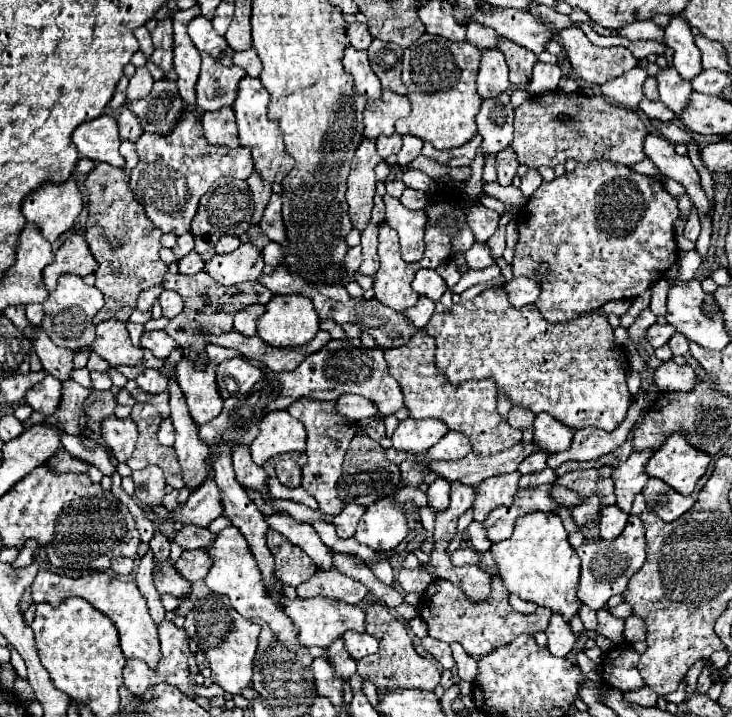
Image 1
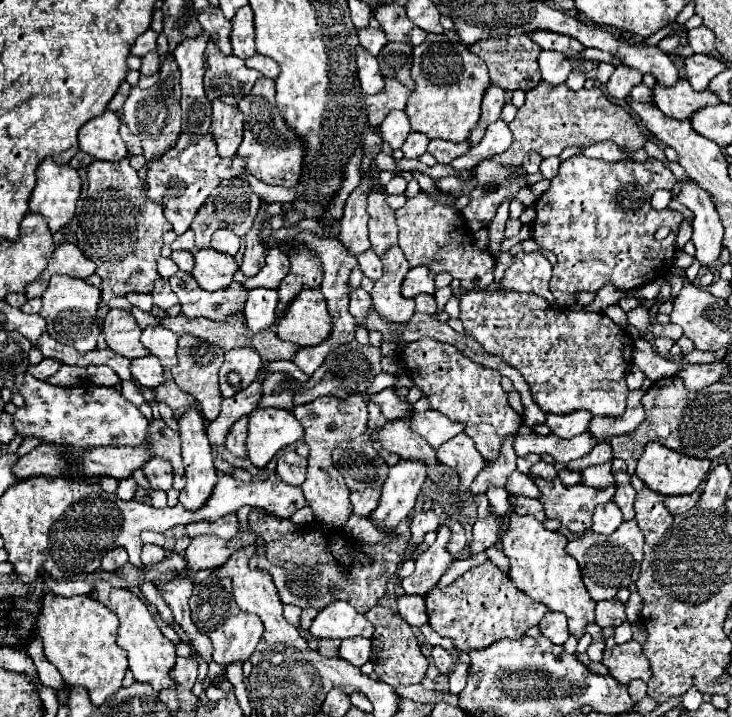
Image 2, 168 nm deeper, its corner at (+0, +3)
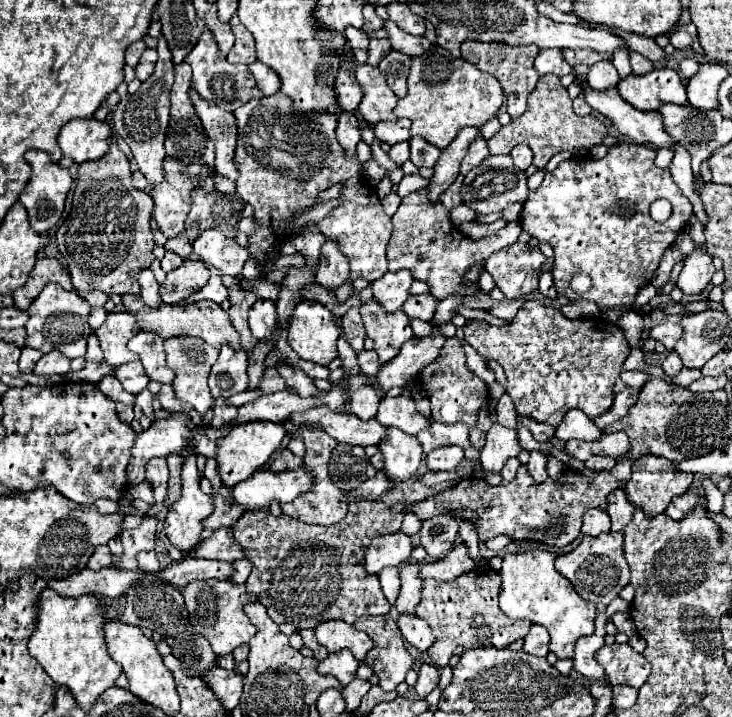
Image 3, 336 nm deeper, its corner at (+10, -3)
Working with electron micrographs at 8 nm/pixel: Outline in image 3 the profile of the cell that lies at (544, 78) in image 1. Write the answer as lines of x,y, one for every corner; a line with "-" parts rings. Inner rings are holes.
550,48
550,50
540,50
540,54
536,56
536,62
534,62
536,70
540,76
552,72
556,76
564,76
564,74
570,74
572,72
572,66
564,60
562,56
562,50
558,48

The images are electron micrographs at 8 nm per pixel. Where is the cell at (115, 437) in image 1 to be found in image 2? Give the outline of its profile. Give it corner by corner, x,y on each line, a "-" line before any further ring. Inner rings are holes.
18,374
16,386
26,402
26,406
14,414
14,428
22,436
38,436
44,442
80,448
138,446
144,442
148,420
116,388
104,388
92,382
74,388
52,386
30,374

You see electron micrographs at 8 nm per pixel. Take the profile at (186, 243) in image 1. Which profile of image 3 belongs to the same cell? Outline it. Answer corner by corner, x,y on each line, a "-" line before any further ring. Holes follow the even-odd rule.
180,234
180,236
174,236
174,238
170,238
166,244
164,244
164,248
168,250
168,252
176,252
180,258
188,258
190,254
192,254
192,244
190,244
190,240
186,238
186,234

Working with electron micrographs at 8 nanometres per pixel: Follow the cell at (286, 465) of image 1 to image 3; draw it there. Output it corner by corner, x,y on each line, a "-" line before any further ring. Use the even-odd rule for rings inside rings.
282,448
276,458
270,462
270,470
274,472
282,472
282,470
296,470
302,466
302,458
292,454
288,448

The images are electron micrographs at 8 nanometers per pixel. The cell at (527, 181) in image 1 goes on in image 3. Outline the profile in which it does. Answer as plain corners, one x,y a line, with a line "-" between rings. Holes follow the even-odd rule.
520,144
516,148
512,148
512,160
520,170
526,170
532,164
532,150
526,144

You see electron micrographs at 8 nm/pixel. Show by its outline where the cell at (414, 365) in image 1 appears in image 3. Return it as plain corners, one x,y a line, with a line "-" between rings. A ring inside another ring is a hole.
458,338
446,340
444,348
440,350
440,356
420,372
418,382
428,392
428,398
432,402
432,420
442,422
442,424
454,424
454,422
468,424
472,446
476,450
482,450
484,448
484,434
476,430
476,420
478,420
480,406
488,400
488,388
478,376
474,376
466,368
464,348
458,342

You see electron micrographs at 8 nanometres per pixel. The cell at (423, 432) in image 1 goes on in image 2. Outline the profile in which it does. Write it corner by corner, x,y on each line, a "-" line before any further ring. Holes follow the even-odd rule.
426,410
410,416
410,430
414,430
414,434
420,434
432,448
440,448
446,440
460,434
464,426
460,426
458,422
452,422
450,418
434,410

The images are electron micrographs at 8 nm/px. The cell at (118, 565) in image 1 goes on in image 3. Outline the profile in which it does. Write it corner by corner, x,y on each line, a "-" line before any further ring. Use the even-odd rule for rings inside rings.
104,544
104,546
96,548
96,552
90,556
90,560
88,560
88,568
90,568
90,570
108,568
110,562
112,562
112,552
110,552
110,548

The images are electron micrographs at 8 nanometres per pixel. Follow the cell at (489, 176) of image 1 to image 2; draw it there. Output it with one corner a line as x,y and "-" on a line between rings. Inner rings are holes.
540,82
540,86
526,92
526,102
522,108
518,108
516,118
510,122
510,130
514,134
512,146
506,152
490,158
502,166
520,166
528,152
538,152
542,158
550,158
560,156
560,152
568,146
586,148
604,140
612,140
620,148
636,152
648,142
636,118
630,116
624,106
614,104
598,86
592,90
582,88
574,92
566,84
550,86

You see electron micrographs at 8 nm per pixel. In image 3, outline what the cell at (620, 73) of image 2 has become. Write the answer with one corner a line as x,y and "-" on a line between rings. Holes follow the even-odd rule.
604,60
604,62
596,62
590,66
590,72
586,76
590,88
596,88
596,90
604,90
604,88
612,88
618,84
620,76
616,72
616,68
612,66
612,62

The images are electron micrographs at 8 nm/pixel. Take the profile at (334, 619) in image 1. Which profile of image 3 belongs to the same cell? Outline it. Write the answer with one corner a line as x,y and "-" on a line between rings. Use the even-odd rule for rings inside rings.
332,620
316,626
316,638
328,652
338,652
344,648
350,650
358,662
364,662
364,656
372,648
372,638
342,620

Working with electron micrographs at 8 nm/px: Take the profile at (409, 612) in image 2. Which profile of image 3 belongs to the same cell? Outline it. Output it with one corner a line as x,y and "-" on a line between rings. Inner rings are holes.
400,616
398,618
398,628
400,628
404,640
410,646
414,646
418,652
426,652
436,640
428,622
418,618
418,616

